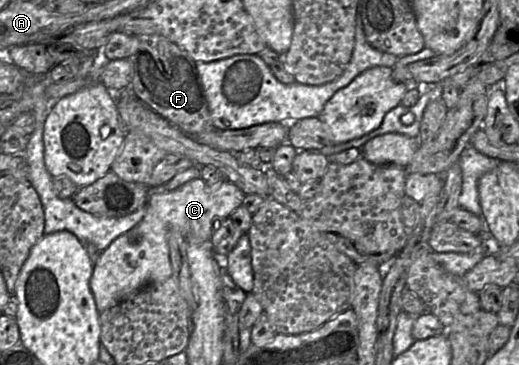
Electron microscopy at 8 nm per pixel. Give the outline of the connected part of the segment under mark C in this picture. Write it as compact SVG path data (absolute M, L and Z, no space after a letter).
M201 177L193 179L176 190L155 192L147 202L146 214L131 230L118 237L103 252L94 263L90 288L99 313L115 306L120 301L130 297L147 284L163 282L172 276L172 266L168 245L168 236L179 232L187 242L210 243L216 223L229 217L233 211L242 205L245 194L234 183L225 180L218 185L209 185Z

